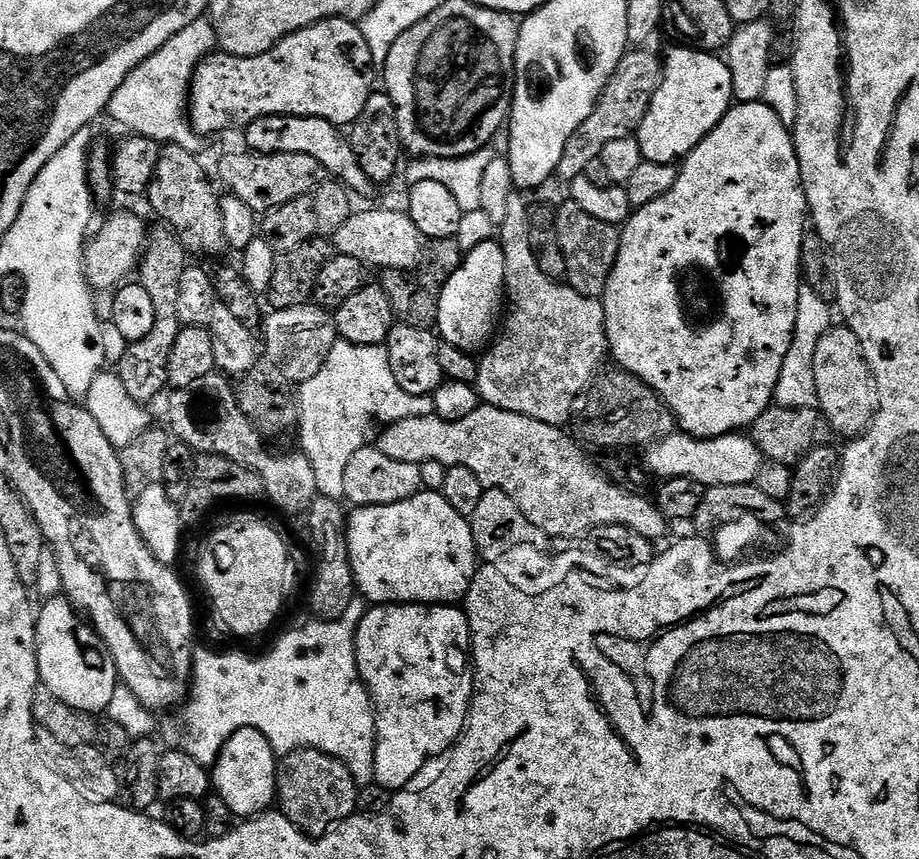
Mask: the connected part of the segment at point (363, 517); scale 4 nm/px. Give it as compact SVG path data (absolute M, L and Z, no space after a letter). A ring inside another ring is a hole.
M421 490L408 501L386 506L353 507L348 521L348 553L356 591L369 605L442 604L456 606L467 596L476 577L478 557L469 517L458 514L439 492Z

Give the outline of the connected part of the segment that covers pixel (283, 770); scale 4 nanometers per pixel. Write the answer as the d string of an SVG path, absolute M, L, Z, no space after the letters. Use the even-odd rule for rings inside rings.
M299 748L289 756L279 757L276 765L276 804L292 825L303 824L309 831L323 832L324 827L327 827L332 820L347 820L353 803L352 782L354 779L341 760L327 756L324 752L319 752L317 748Z

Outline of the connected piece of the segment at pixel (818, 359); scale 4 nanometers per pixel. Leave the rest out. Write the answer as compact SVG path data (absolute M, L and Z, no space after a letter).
M833 326L826 334L822 334L822 342L818 342L818 350L814 350L814 386L818 390L817 405L829 420L829 426L837 437L855 438L872 423L878 407L878 393L874 387L872 370L864 359L858 338L848 327Z

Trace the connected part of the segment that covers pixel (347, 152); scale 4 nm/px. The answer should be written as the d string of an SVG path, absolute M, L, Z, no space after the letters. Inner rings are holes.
M263 116L247 121L242 135L248 139L247 147L262 154L310 154L320 163L321 169L329 177L335 178L357 197L368 196L374 191L372 179L358 166L358 158L352 149L352 141L344 136L337 125L322 118L309 116Z

